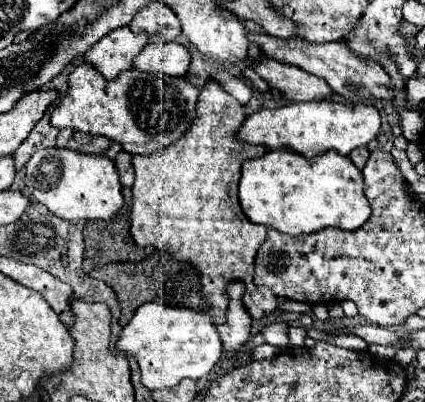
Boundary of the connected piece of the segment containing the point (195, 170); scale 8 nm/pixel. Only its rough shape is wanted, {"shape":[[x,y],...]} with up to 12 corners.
{"shape":[[209,81],[171,147],[133,155],[131,235],[201,273],[213,315],[253,283],[267,227],[237,181],[263,145],[237,139],[245,107]]}

